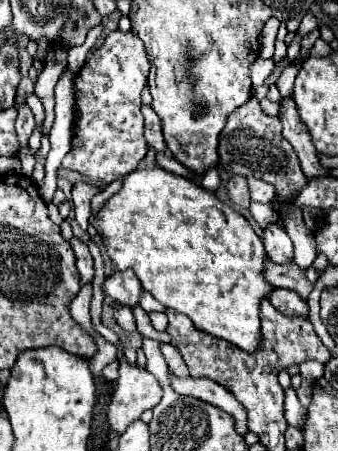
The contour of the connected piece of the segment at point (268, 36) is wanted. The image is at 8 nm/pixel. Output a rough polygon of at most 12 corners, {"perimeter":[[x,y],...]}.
{"perimeter":[[269,18],[259,40],[259,56],[271,58],[279,20]]}

